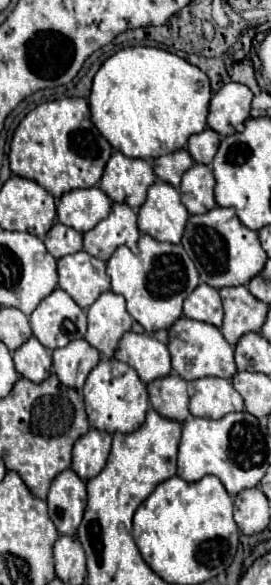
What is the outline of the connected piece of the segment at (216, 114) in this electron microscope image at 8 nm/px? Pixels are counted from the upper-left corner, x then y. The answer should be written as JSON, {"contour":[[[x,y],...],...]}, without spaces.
{"contour":[[[230,82],[222,86],[210,100],[208,128],[220,136],[232,136],[242,132],[244,122],[250,118],[252,92],[244,84]]]}

